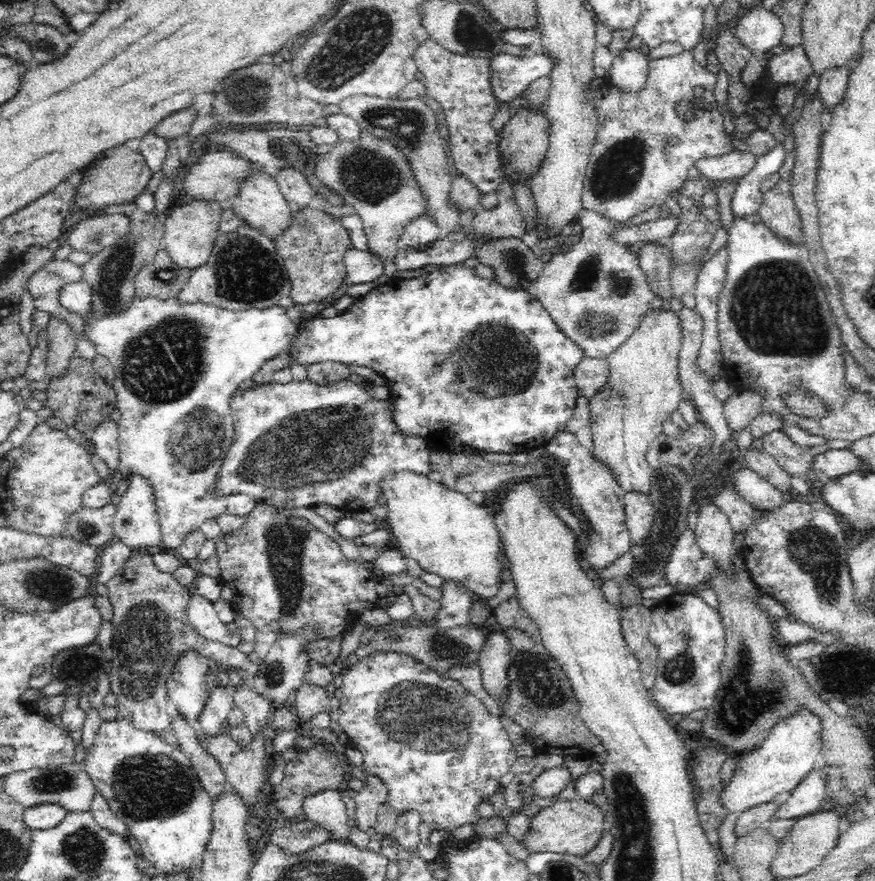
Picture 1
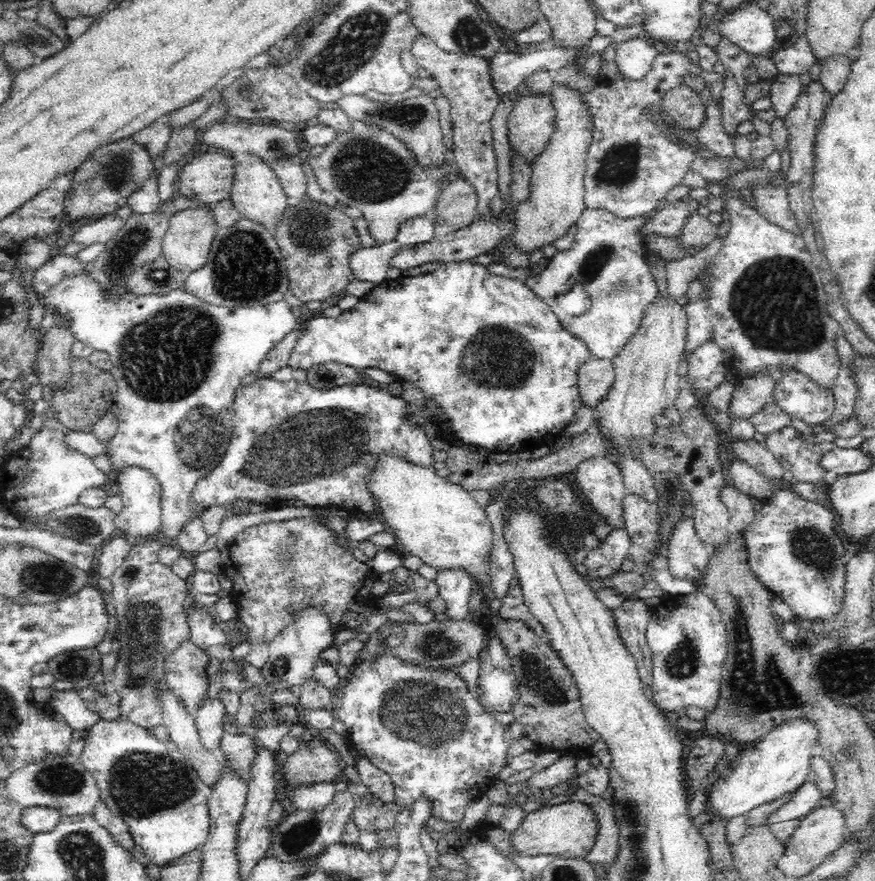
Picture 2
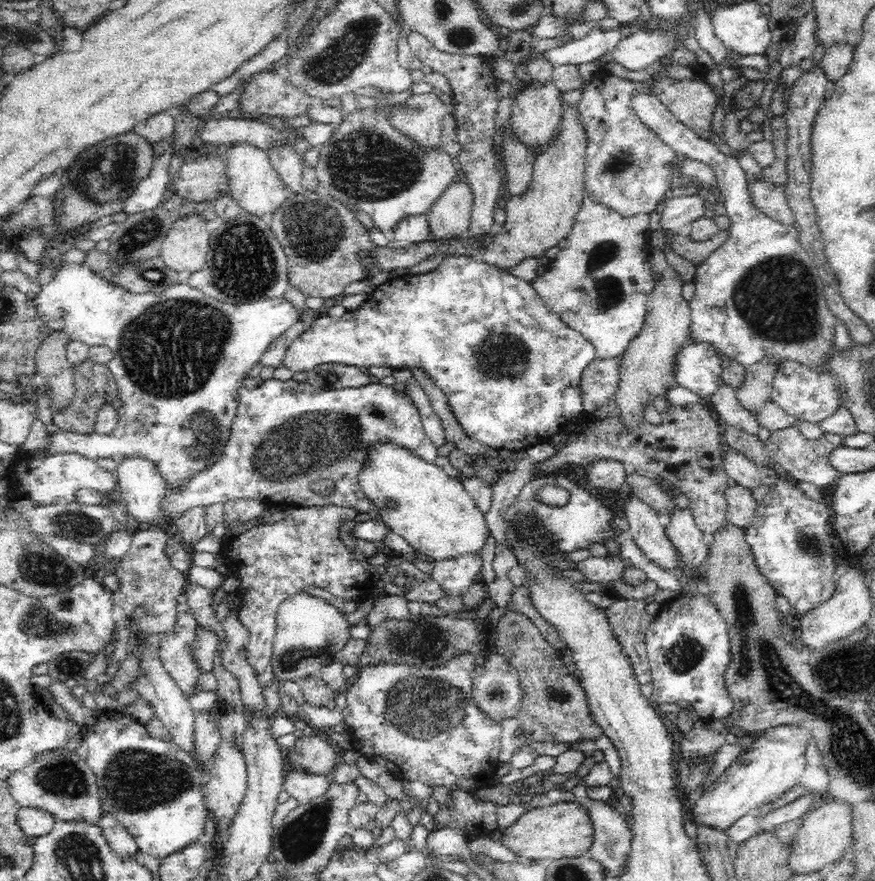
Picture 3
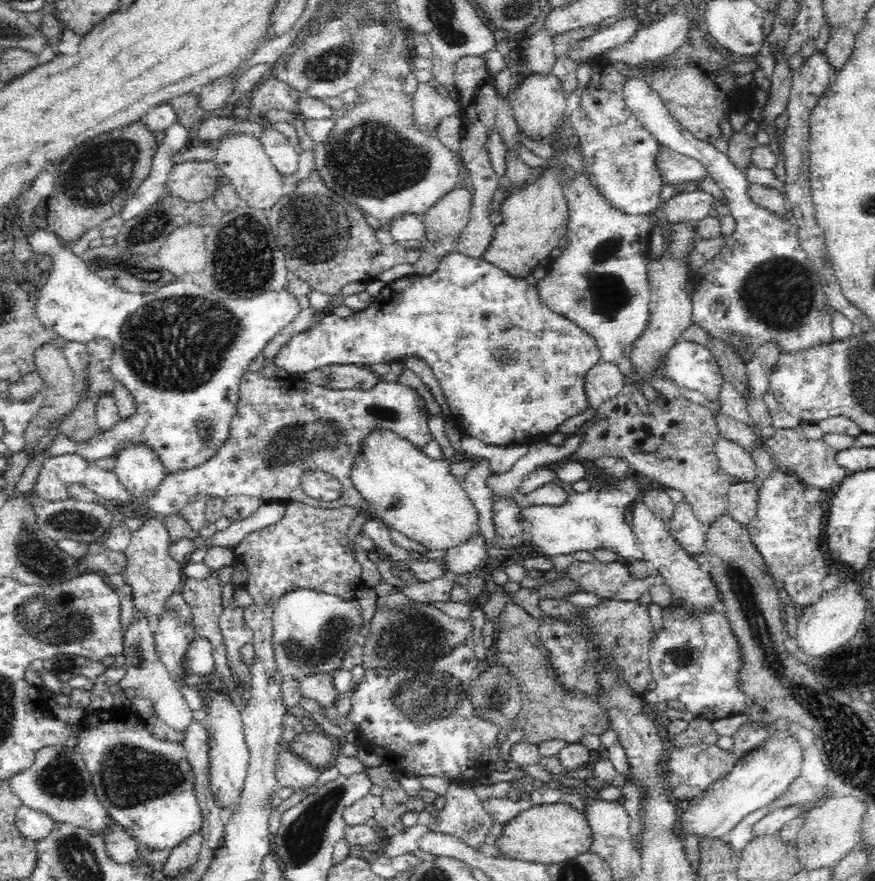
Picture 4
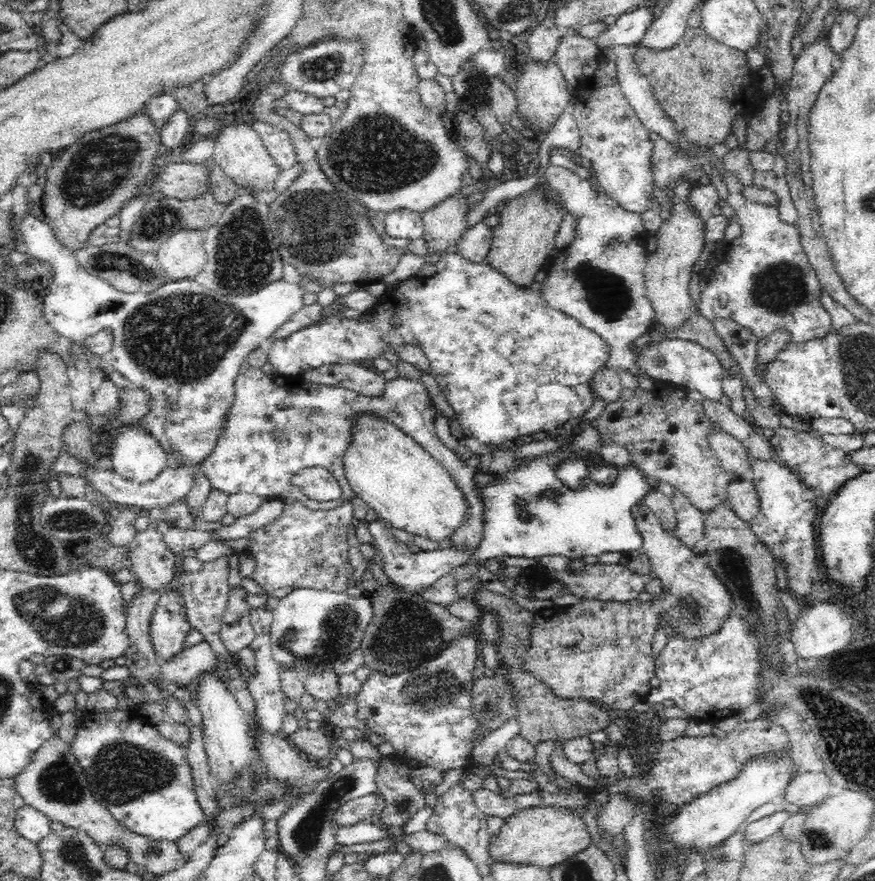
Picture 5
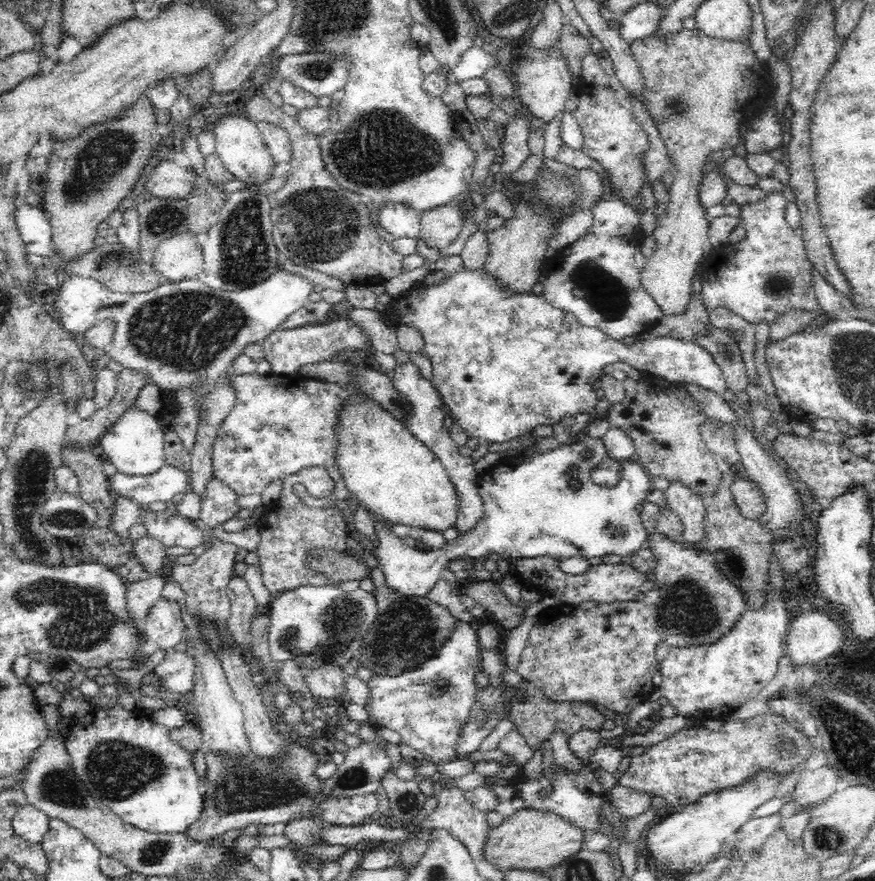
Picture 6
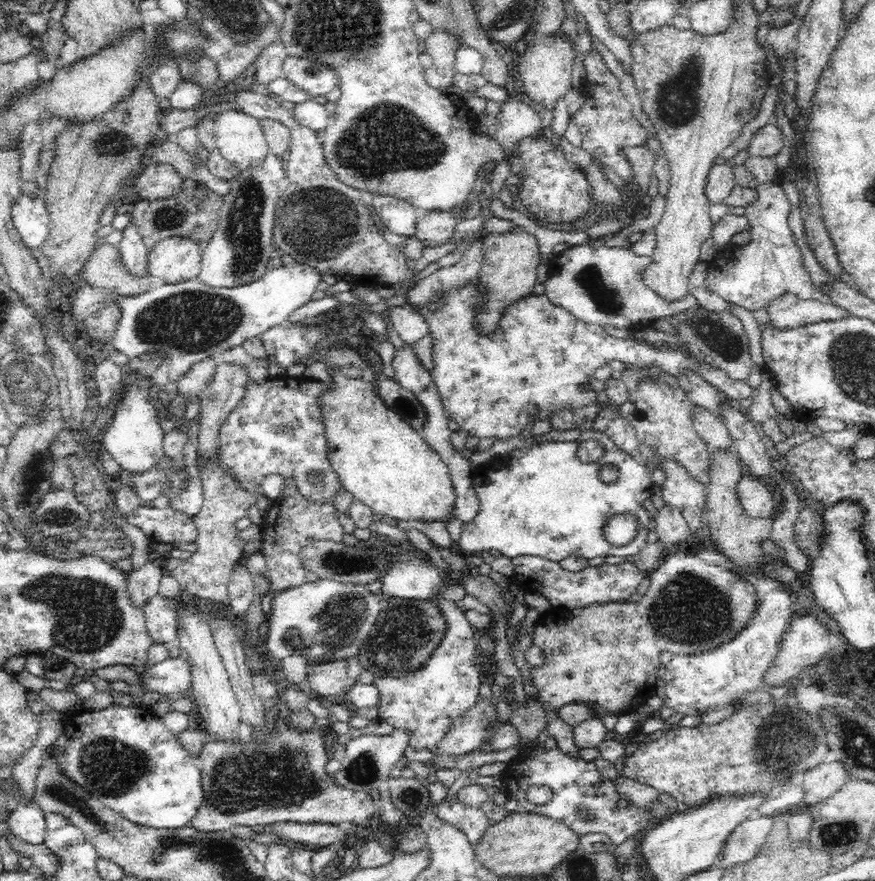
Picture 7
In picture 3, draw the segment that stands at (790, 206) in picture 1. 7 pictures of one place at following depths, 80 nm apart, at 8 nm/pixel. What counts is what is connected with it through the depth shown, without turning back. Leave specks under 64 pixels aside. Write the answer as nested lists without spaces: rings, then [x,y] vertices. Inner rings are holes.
[[[754,180],[749,183],[748,190],[752,203],[768,217],[788,225],[795,224],[795,217],[787,204],[783,185]]]

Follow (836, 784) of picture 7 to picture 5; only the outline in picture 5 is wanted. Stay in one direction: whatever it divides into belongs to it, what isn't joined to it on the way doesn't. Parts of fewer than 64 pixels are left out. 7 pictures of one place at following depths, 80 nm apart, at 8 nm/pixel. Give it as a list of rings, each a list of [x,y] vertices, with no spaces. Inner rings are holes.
[[[806,772],[796,775],[791,781],[786,792],[786,801],[798,804],[800,808],[803,806],[803,810],[824,802],[824,798],[828,798],[832,790],[832,779],[826,772]]]

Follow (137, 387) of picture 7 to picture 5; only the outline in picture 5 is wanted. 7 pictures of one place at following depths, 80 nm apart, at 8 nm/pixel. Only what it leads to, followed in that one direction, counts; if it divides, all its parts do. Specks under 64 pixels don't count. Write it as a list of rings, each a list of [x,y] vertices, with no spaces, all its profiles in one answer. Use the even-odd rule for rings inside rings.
[[[143,418],[122,423],[116,434],[108,436],[104,446],[106,455],[112,460],[113,471],[125,479],[135,481],[152,480],[159,475],[161,470],[168,467],[166,463],[167,452],[160,445],[160,439],[150,433],[148,422],[144,422]]]

